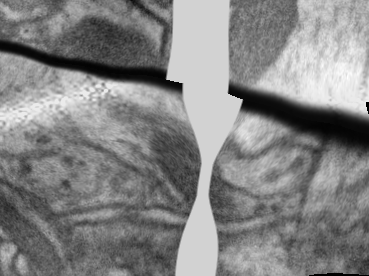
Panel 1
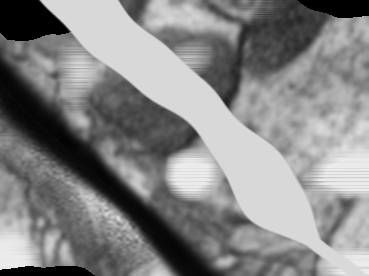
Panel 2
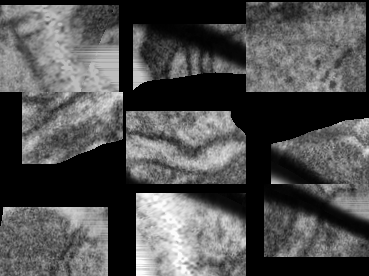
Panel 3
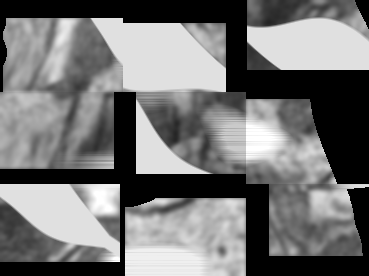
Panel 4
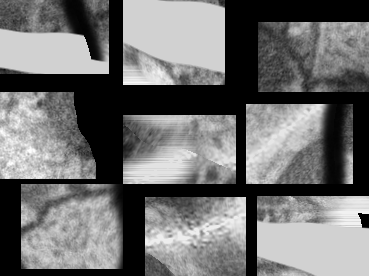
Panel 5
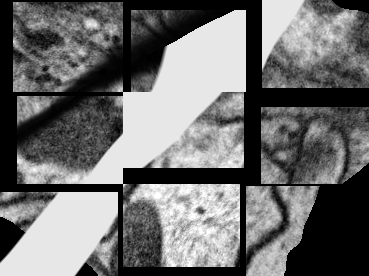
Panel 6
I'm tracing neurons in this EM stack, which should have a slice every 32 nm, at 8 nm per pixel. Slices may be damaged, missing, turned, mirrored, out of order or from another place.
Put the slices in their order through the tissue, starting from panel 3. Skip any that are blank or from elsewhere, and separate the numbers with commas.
3, 2, 1, 6, 4, 5

